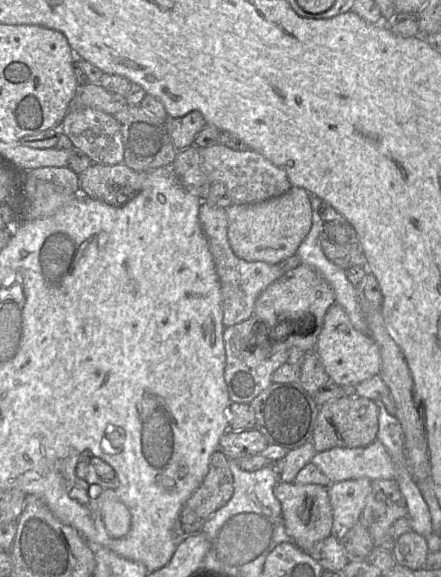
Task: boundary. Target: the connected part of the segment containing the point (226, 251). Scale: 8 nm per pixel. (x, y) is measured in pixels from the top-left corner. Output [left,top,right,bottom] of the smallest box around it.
[199,201,284,327]

